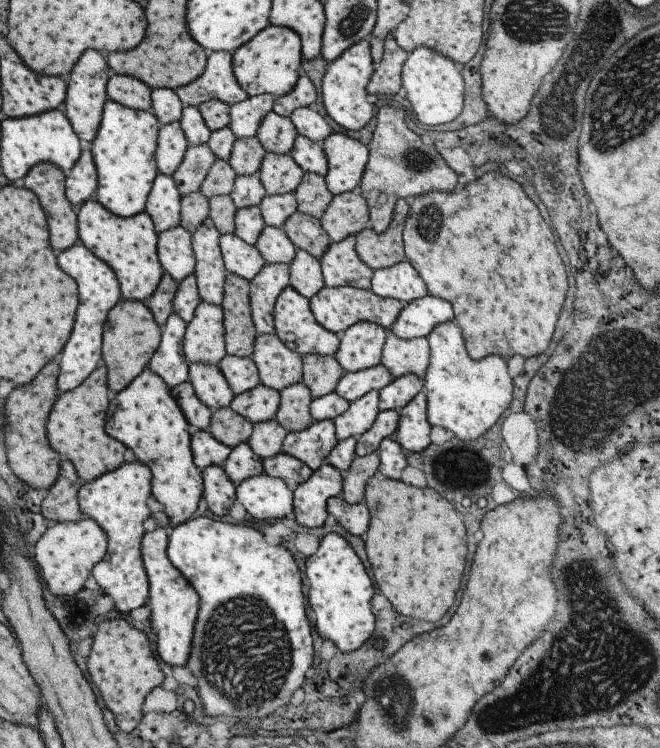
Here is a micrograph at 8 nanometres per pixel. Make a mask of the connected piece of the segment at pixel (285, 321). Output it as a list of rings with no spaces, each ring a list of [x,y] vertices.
[[[290,285],[278,296],[273,313],[275,334],[286,348],[298,353],[303,358],[306,355],[332,356],[340,345],[339,334],[328,332],[320,324],[316,324],[312,315],[309,300],[301,296]]]

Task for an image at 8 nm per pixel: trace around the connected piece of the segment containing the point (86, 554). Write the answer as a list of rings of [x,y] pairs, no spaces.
[[[84,516],[80,521],[51,524],[34,548],[38,574],[48,590],[52,590],[56,596],[77,594],[91,575],[92,568],[106,556],[106,548],[106,532],[91,518]]]

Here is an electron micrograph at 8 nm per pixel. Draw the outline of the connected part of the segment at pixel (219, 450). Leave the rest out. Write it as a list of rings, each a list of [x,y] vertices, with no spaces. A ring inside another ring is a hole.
[[[197,430],[191,435],[191,452],[196,467],[204,470],[214,465],[223,466],[231,449],[214,439],[208,431]]]

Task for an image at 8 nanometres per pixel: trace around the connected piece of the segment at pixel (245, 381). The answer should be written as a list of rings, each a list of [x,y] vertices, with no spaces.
[[[227,355],[218,364],[233,394],[240,395],[261,385],[256,364],[250,357]]]

